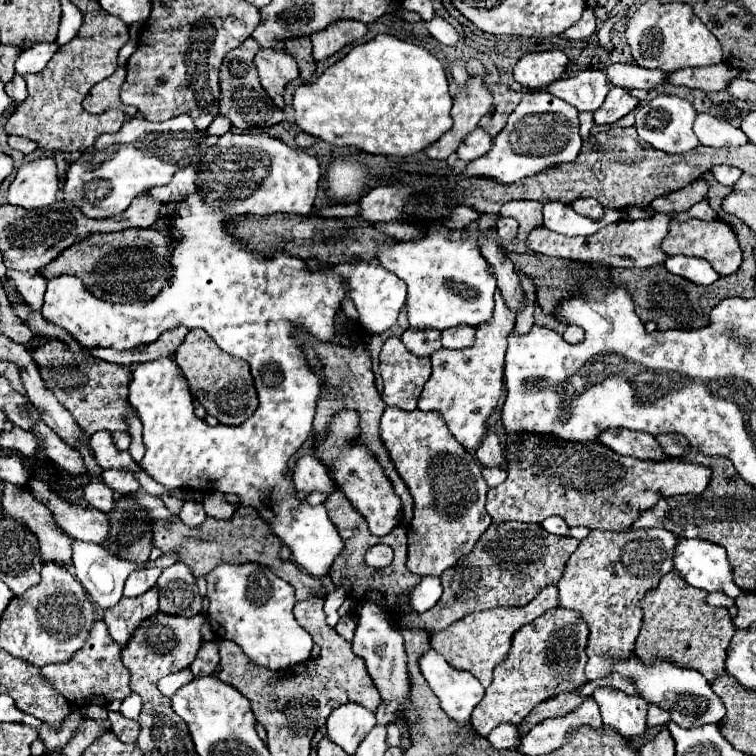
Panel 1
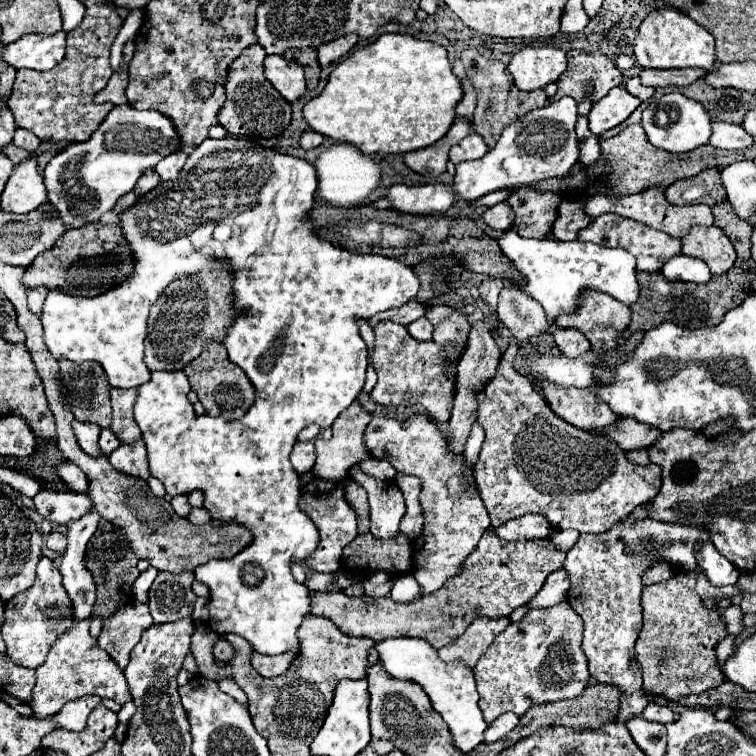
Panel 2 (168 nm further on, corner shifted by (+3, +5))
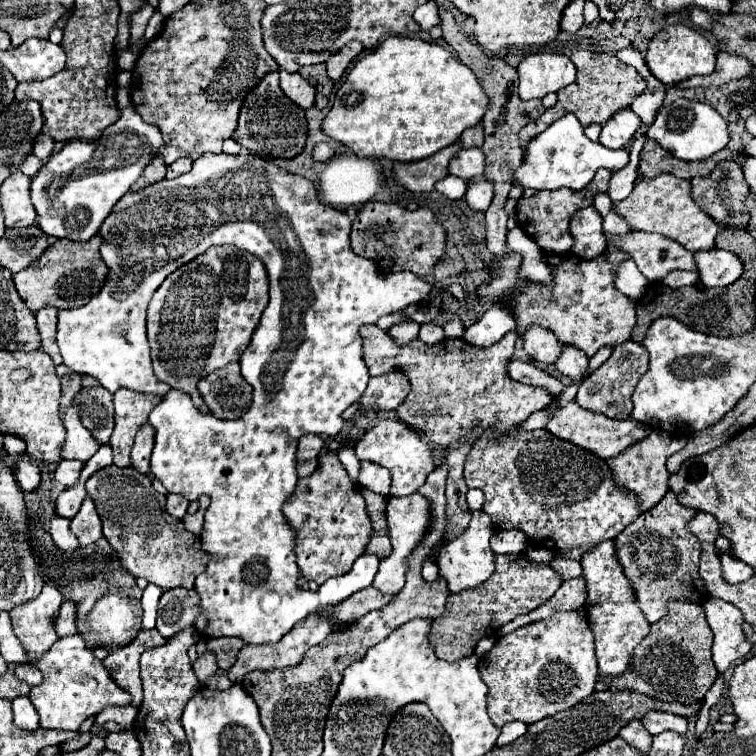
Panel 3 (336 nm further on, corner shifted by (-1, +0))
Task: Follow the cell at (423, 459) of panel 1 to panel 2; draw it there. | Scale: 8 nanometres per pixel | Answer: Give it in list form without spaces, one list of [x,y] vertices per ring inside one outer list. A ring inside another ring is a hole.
[[[413,414],[409,420],[373,416],[365,430],[365,446],[371,456],[391,462],[397,472],[421,478],[421,508],[425,524],[421,534],[411,542],[413,576],[421,584],[421,594],[435,592],[447,578],[459,572],[465,556],[477,546],[481,534],[489,528],[489,514],[479,498],[473,468],[467,466],[463,454],[449,450],[439,424],[423,414]]]

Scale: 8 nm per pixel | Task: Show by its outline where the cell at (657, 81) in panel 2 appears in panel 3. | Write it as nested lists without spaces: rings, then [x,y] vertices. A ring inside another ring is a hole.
[[[719,51],[717,53],[717,67],[715,67],[715,71],[711,75],[687,79],[681,87],[711,87],[711,85],[723,85],[723,83],[729,83],[729,81],[737,81],[737,79],[747,77],[751,71],[753,71],[753,65],[745,57]]]

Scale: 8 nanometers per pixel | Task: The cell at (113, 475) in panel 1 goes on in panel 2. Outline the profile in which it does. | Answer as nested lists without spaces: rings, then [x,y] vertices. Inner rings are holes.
[[[121,444],[117,450],[109,454],[109,462],[115,470],[129,474],[133,478],[147,480],[149,478],[149,466],[147,466],[147,452],[145,444]]]

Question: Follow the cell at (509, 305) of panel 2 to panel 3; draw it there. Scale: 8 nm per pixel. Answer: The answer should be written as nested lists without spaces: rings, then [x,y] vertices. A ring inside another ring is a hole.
[[[529,327],[529,331],[523,335],[523,343],[525,351],[537,363],[555,365],[561,355],[561,343],[557,343],[557,337],[543,327]]]

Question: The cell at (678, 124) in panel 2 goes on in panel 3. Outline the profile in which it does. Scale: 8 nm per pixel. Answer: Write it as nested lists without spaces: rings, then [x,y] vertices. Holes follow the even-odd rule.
[[[677,99],[671,105],[661,107],[653,127],[649,127],[647,131],[647,137],[655,139],[661,147],[665,147],[669,153],[683,161],[703,161],[713,153],[725,149],[727,143],[731,141],[723,117],[711,105],[691,99]]]

